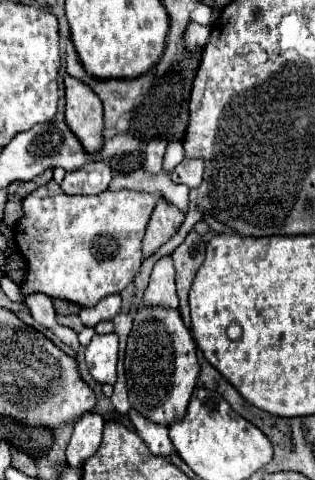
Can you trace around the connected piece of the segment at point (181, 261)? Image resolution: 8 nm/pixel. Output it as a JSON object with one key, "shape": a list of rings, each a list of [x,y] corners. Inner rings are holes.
{"shape":[[[191,231],[185,241],[171,253],[171,259],[175,263],[175,271],[177,271],[177,295],[179,295],[179,313],[183,317],[185,327],[191,327],[191,319],[189,319],[189,289],[193,283],[193,277],[197,273],[197,269],[201,267],[203,259],[205,259],[205,241],[201,235],[197,235],[195,231]]]}

